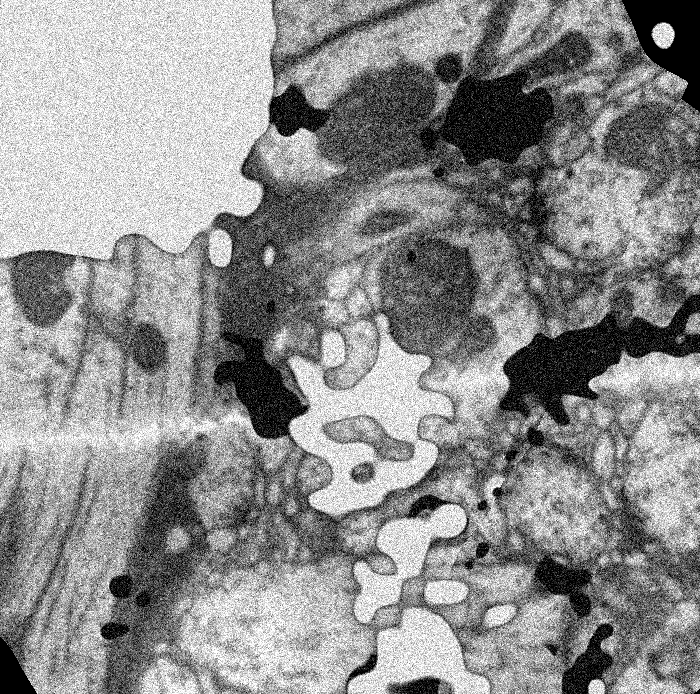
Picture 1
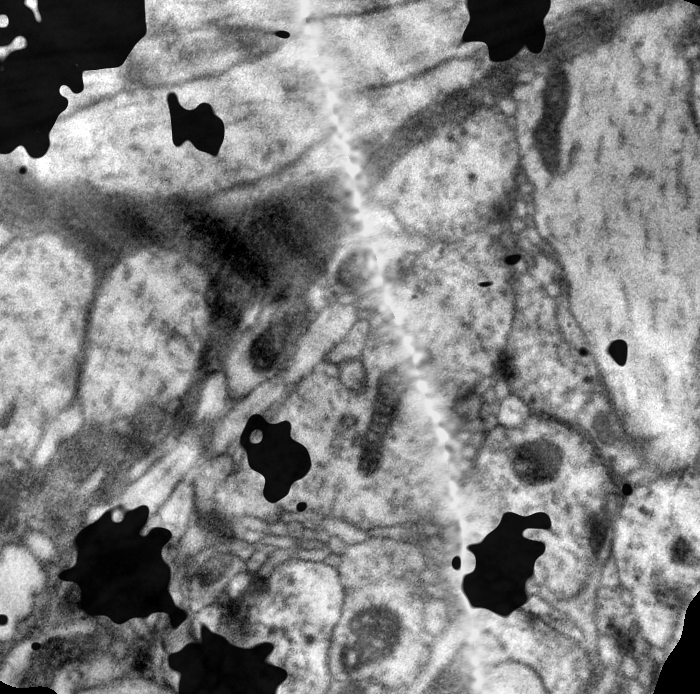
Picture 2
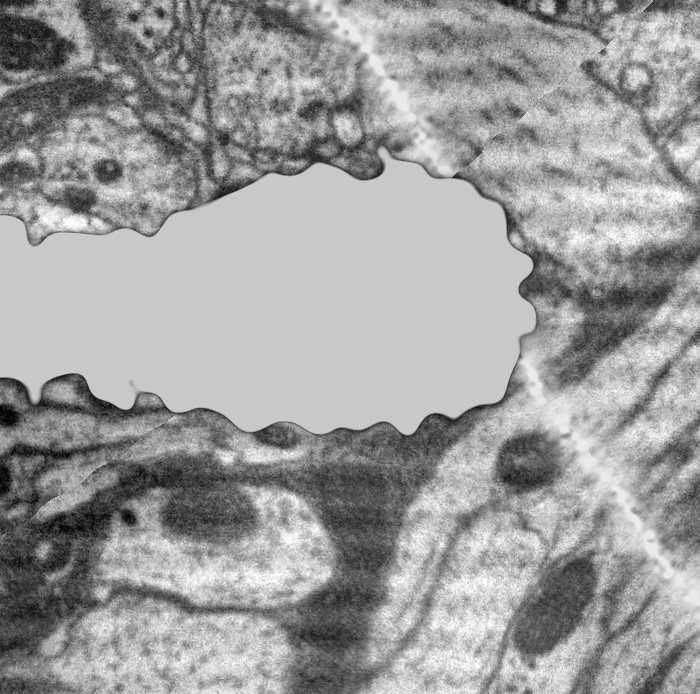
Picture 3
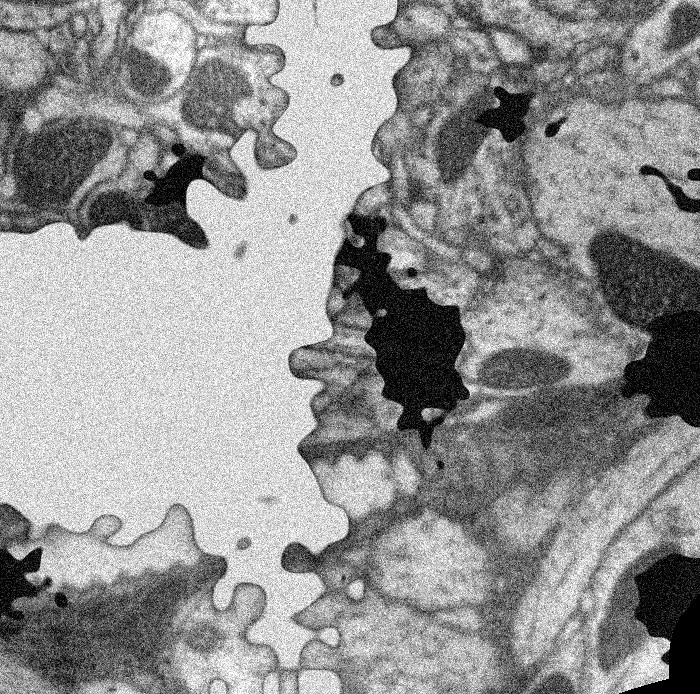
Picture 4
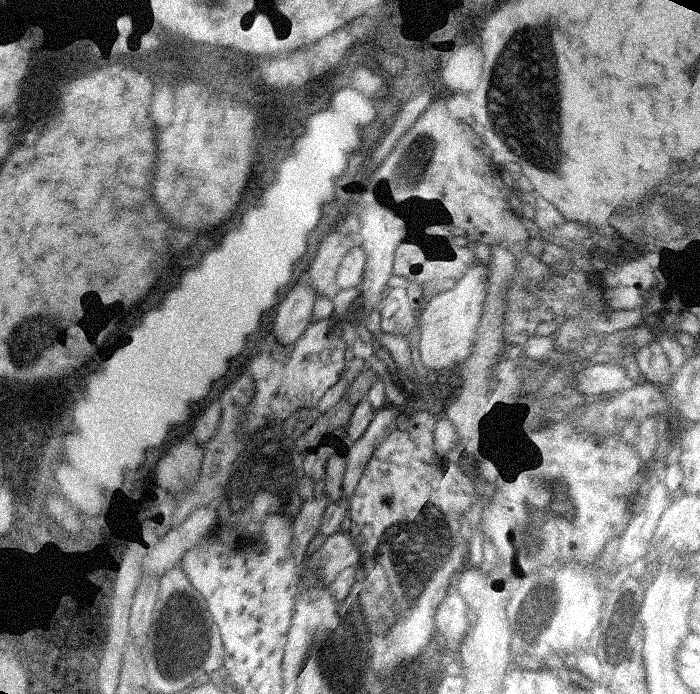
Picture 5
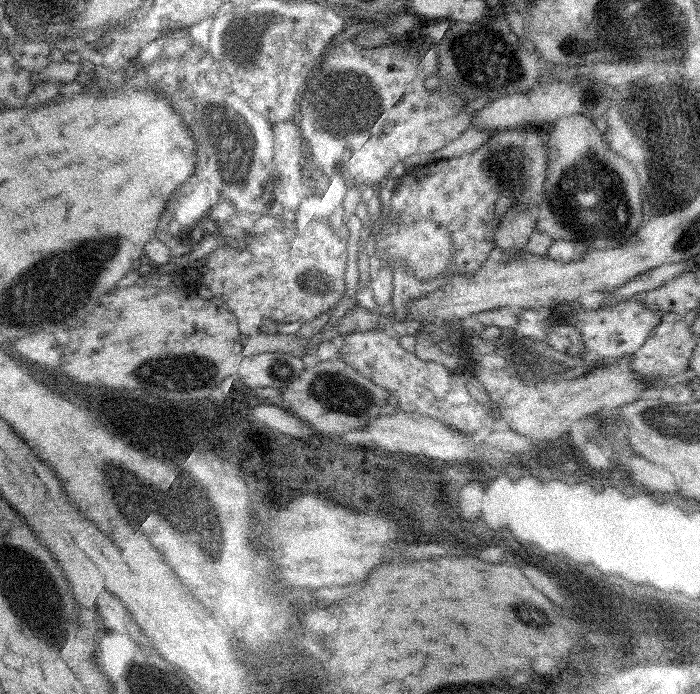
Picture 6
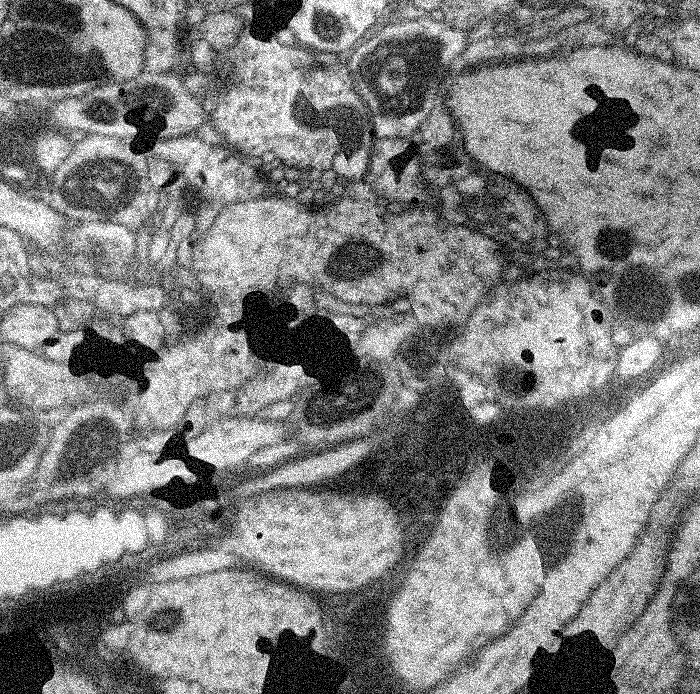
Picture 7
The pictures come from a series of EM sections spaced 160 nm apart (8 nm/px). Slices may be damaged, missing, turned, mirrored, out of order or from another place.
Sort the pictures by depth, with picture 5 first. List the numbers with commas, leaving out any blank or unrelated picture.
5, 4, 6, 7, 2, 3, 1

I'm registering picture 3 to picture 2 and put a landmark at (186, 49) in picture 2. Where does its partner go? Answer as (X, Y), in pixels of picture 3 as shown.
(547, 639)

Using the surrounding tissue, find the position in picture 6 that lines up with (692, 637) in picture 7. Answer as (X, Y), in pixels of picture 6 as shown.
(36, 621)

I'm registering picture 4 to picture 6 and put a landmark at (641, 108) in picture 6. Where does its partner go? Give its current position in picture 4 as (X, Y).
(79, 143)

